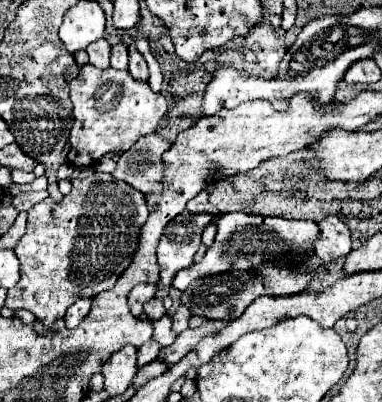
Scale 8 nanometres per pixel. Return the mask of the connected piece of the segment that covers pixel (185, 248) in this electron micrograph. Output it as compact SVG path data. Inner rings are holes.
M184 211L168 223L164 229L164 235L160 237L158 243L158 265L160 265L160 289L170 289L172 279L176 273L188 265L192 265L192 257L198 251L202 229L214 221L216 217L206 215L206 213L190 213Z

